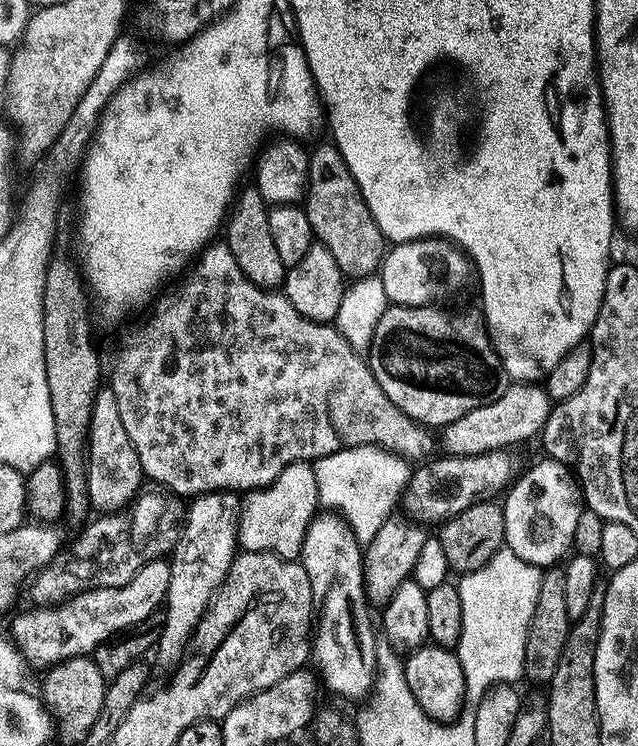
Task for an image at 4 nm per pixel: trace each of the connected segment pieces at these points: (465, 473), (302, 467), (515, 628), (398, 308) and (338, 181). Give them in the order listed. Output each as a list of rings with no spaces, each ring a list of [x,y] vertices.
[[[501,450],[483,452],[477,456],[444,454],[441,460],[431,459],[423,466],[417,467],[420,468],[417,472],[415,469],[411,473],[407,489],[402,497],[403,503],[405,505],[408,503],[407,511],[421,521],[449,520],[450,517],[456,516],[462,510],[482,500],[492,500],[496,498],[496,495],[499,497],[513,483],[517,472],[516,464],[512,461],[512,454],[511,451]]]
[[[311,463],[286,466],[274,482],[247,493],[238,516],[238,544],[246,552],[272,552],[281,560],[296,560],[312,520],[318,514],[320,495],[316,470]]]
[[[506,546],[499,548],[482,566],[459,577],[462,598],[462,638],[454,651],[457,656],[472,656],[470,696],[479,702],[497,685],[515,685],[526,676],[527,634],[535,614],[535,603],[542,591],[541,569],[518,558]]]
[[[397,304],[388,307],[374,330],[366,359],[386,398],[390,398],[390,402],[394,402],[394,406],[398,406],[398,410],[406,413],[411,420],[417,420],[432,430],[458,422],[458,418],[470,414],[470,410],[478,410],[478,406],[498,402],[498,398],[506,394],[510,383],[508,371],[496,353],[496,346],[483,319],[468,312],[443,312],[440,306],[407,308],[404,304]]]
[[[325,142],[311,149],[307,181],[306,211],[313,237],[334,254],[334,262],[338,262],[347,277],[373,275],[384,263],[386,255],[384,230],[374,222],[374,214],[370,214],[362,190],[358,190],[358,182],[354,182],[354,174],[350,174],[350,166],[346,166],[335,144]]]

